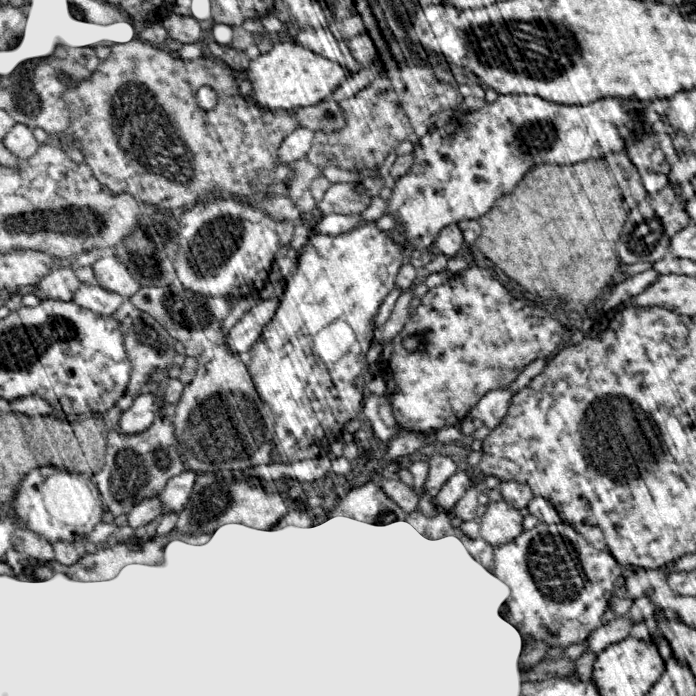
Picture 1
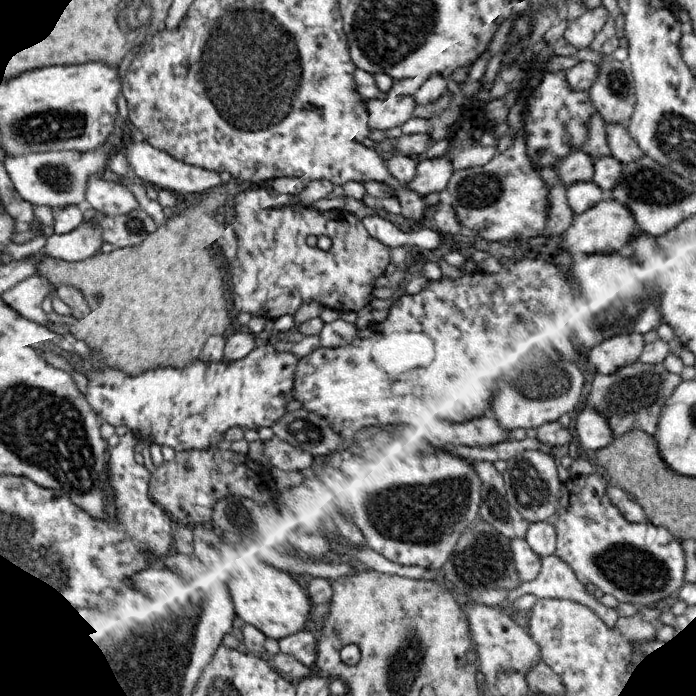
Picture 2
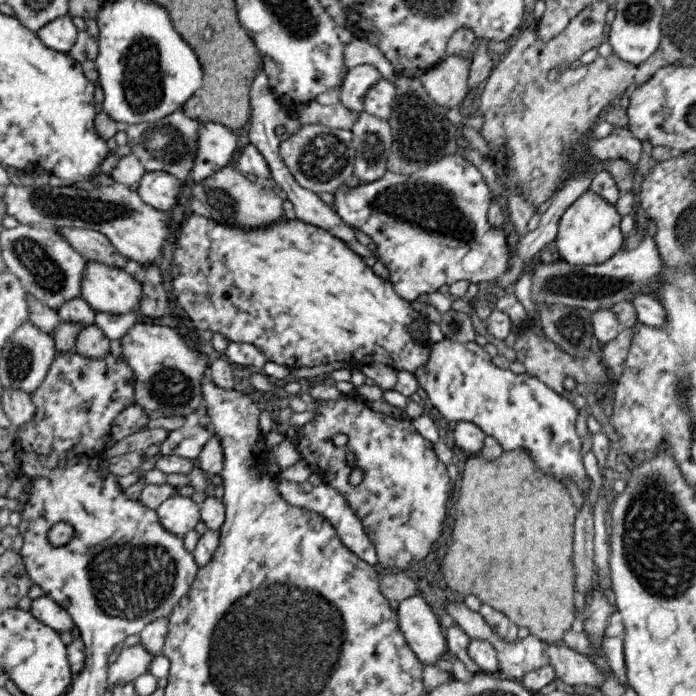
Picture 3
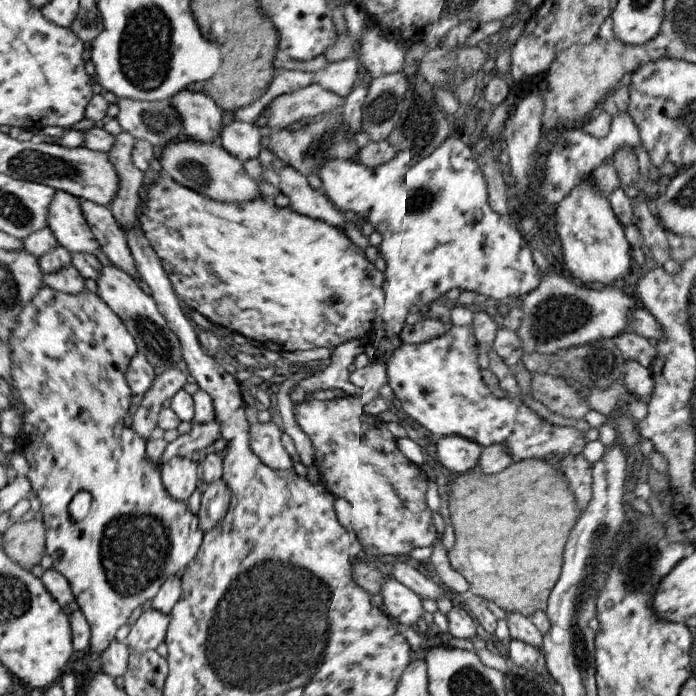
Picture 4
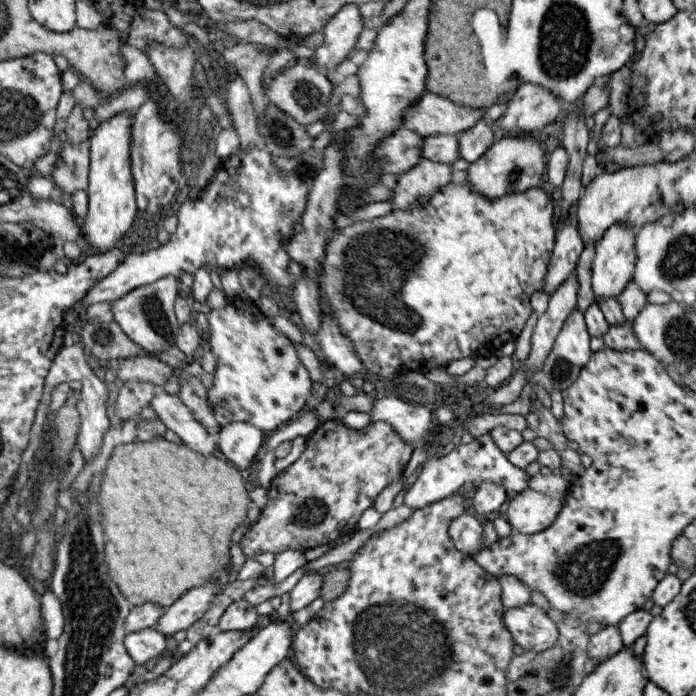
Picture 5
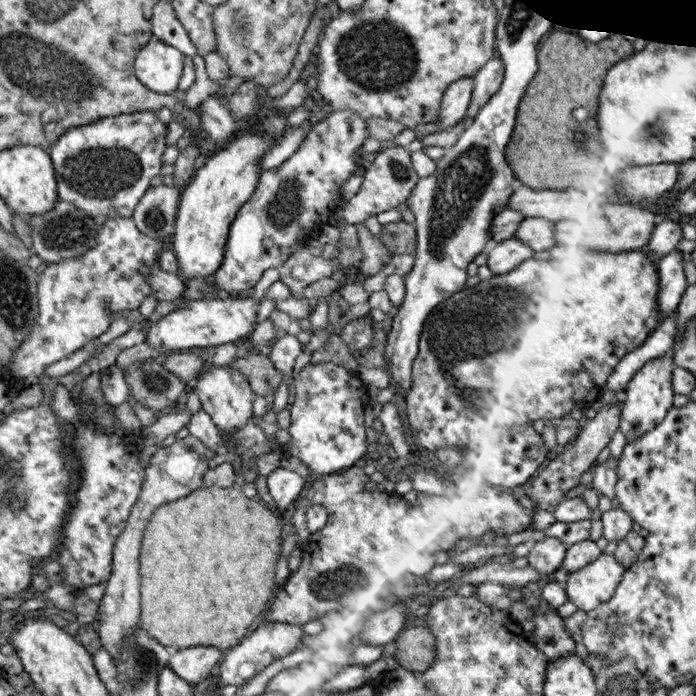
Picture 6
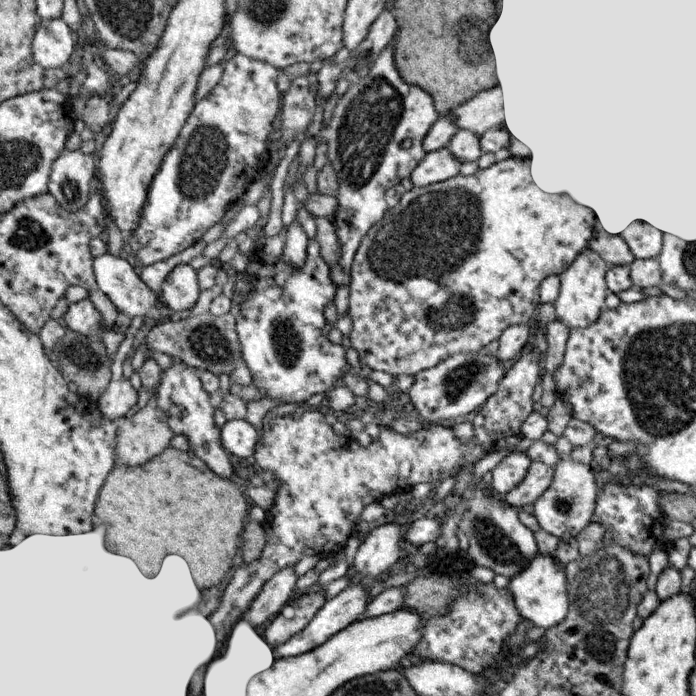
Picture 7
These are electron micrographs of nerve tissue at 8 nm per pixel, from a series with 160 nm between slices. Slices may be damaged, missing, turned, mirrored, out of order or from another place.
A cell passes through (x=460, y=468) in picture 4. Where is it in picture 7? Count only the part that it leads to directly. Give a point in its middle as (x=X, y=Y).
(x=238, y=436)

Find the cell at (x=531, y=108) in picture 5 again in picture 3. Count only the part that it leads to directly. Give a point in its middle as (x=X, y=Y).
(x=216, y=145)

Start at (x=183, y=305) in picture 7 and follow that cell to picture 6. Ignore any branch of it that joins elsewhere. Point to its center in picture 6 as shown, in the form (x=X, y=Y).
(x=211, y=322)

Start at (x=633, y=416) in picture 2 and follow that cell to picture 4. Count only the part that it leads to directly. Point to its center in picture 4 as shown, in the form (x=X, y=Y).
(x=157, y=123)

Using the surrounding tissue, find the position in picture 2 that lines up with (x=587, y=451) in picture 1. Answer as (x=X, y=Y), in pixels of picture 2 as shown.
(x=284, y=92)

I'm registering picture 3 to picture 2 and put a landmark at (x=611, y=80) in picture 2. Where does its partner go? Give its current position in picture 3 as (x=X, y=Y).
(x=19, y=394)

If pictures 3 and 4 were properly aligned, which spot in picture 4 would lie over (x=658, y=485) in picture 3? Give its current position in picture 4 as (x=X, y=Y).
(x=661, y=500)

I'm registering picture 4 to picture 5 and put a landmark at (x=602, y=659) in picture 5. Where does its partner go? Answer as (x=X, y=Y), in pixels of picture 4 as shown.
(x=101, y=650)

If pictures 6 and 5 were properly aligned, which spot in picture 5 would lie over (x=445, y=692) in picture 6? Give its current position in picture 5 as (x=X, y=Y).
(x=385, y=631)

